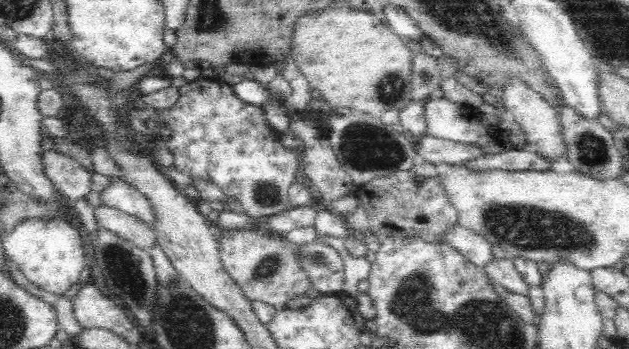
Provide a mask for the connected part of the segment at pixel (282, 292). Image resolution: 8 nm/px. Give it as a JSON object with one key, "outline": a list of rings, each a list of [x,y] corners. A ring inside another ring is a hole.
{"outline":[[[257,229],[225,230],[218,242],[222,267],[239,285],[242,293],[251,301],[264,302],[277,310],[285,307],[285,303],[298,296],[306,296],[313,288],[311,277],[299,265],[297,245],[285,237],[272,236],[266,238]]]}

